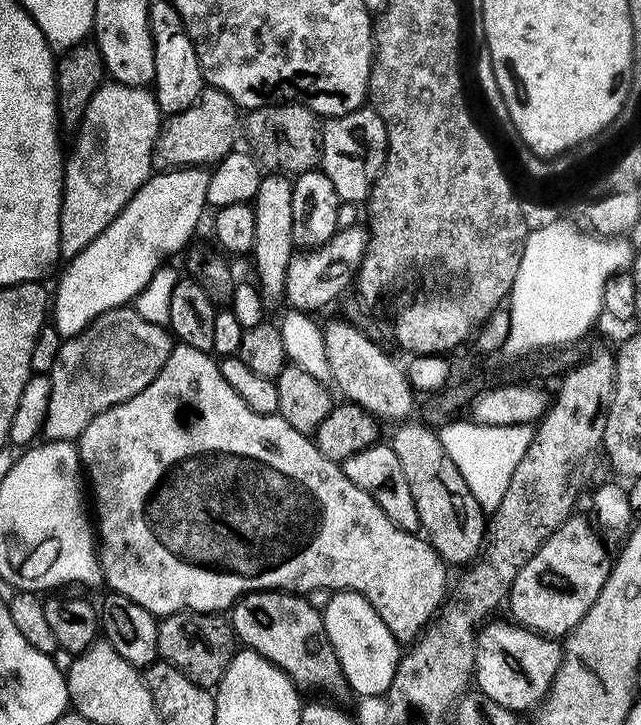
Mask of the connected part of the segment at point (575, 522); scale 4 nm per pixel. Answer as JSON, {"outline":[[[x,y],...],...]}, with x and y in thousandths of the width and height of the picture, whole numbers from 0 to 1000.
{"outline":[[[900,709],[888,710],[872,728],[858,735],[839,760],[805,790],[789,823],[789,839],[799,843],[807,862],[850,880],[880,880],[917,844],[917,837],[933,825],[950,779],[930,741],[931,730],[916,723]]]}

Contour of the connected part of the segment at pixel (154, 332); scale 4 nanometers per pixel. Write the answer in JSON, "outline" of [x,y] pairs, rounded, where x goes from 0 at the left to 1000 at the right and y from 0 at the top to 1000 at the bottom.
{"outline":[[[189,422],[145,441],[122,463],[101,468],[94,492],[78,512],[81,542],[75,550],[75,574],[69,579],[67,600],[75,607],[117,608],[144,575],[164,568],[181,557],[192,557],[204,546],[214,546],[229,530],[256,509],[271,479],[271,469],[251,448],[220,436],[211,423]]]}

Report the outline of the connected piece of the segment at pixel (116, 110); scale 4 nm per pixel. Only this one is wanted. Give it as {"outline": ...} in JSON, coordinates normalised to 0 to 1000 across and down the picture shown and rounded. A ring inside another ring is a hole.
{"outline":[[[164,113],[158,116],[156,123],[147,130],[147,135],[140,135],[140,141],[134,146],[131,160],[126,163],[122,181],[125,183],[119,188],[119,203],[112,207],[105,217],[100,229],[100,268],[97,280],[94,283],[94,346],[100,350],[117,350],[126,348],[137,335],[154,320],[161,320],[167,314],[172,305],[175,305],[184,294],[193,287],[195,281],[204,276],[206,269],[217,262],[222,255],[231,248],[231,244],[239,241],[240,230],[237,232],[237,210],[245,208],[243,193],[248,190],[250,178],[253,175],[253,161],[250,163],[250,149],[243,145],[240,134],[231,131],[232,123],[222,121],[200,121],[193,116],[183,116],[179,113]]]}

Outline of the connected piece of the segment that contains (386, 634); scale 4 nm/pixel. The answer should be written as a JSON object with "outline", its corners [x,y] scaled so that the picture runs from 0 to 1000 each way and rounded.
{"outline":[[[532,814],[513,821],[512,834],[504,834],[505,868],[512,876],[512,884],[518,888],[524,906],[530,910],[530,926],[535,937],[557,954],[562,963],[593,963],[605,953],[610,938],[616,932],[618,921],[627,906],[626,890],[615,874],[604,866],[601,858],[583,841],[583,836],[566,822],[565,818]]]}

